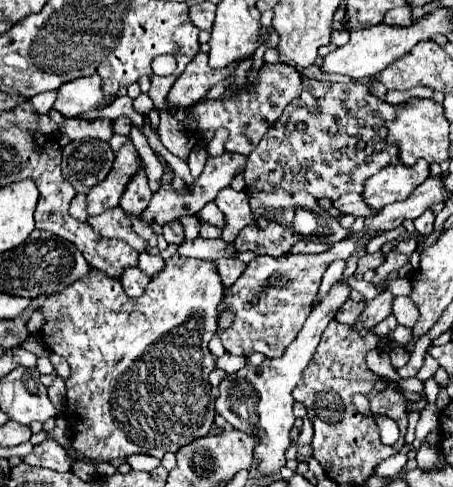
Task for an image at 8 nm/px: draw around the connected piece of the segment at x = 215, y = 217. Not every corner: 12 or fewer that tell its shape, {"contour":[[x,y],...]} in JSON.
{"contour":[[213,201],[199,211],[201,223],[223,229],[225,217]]}

